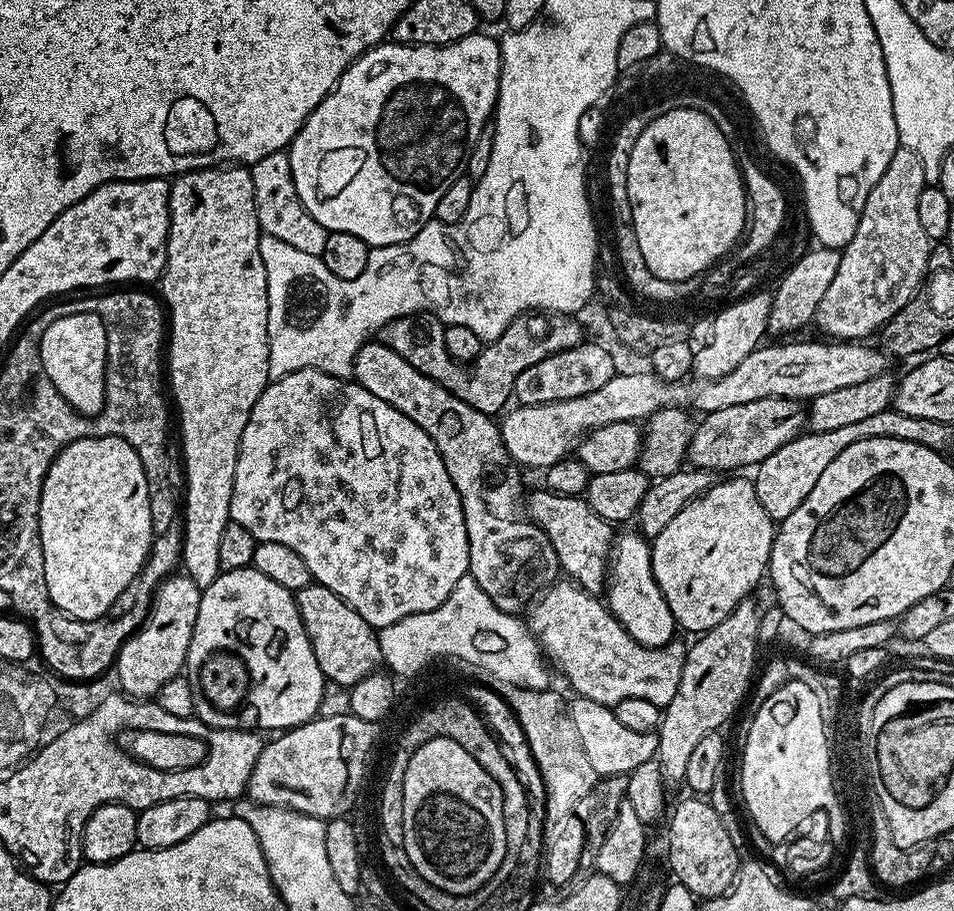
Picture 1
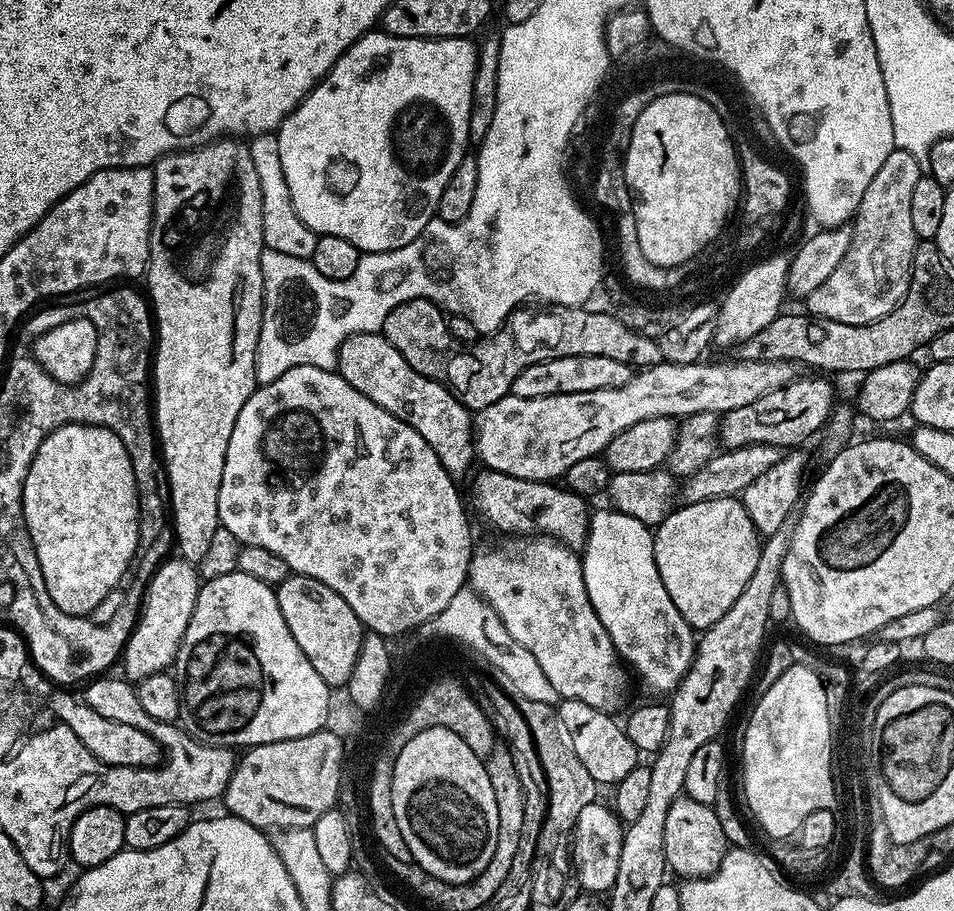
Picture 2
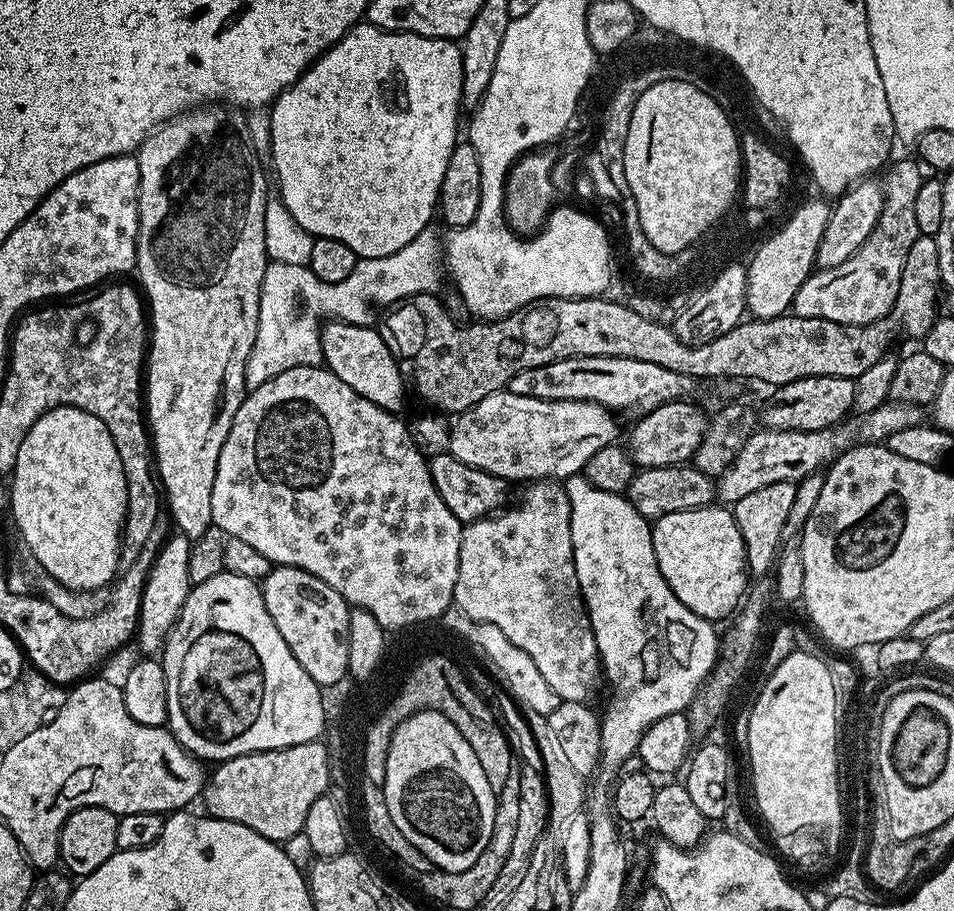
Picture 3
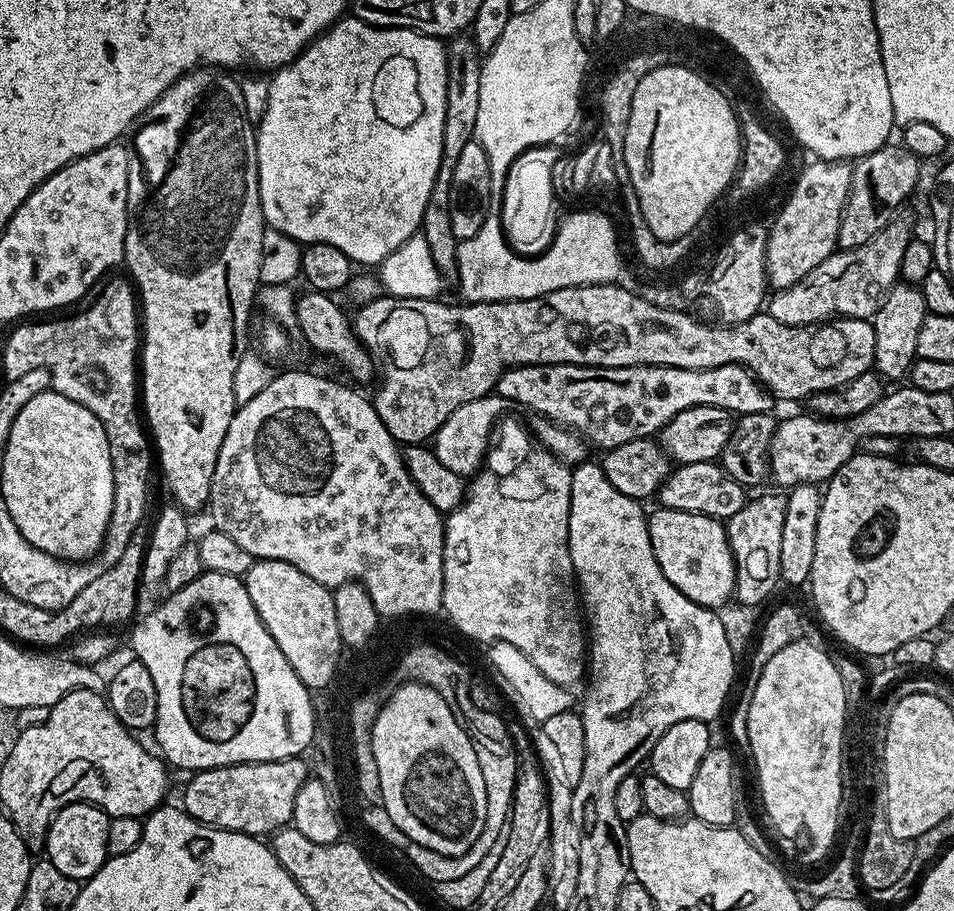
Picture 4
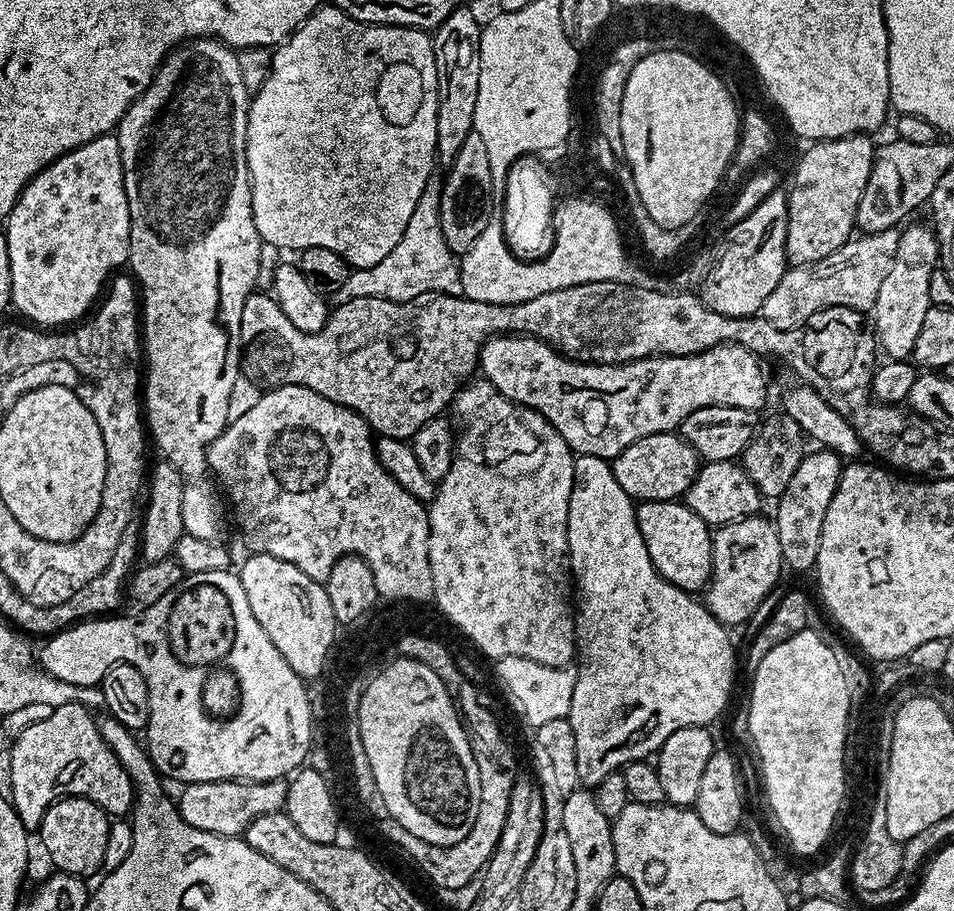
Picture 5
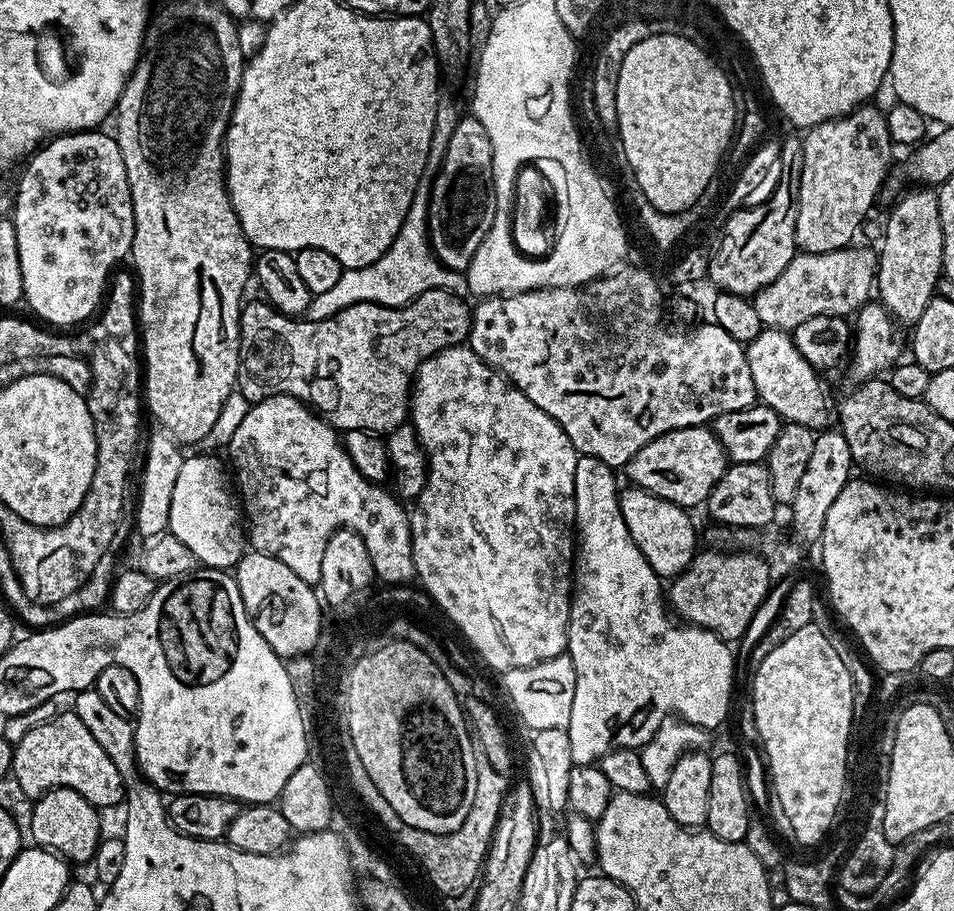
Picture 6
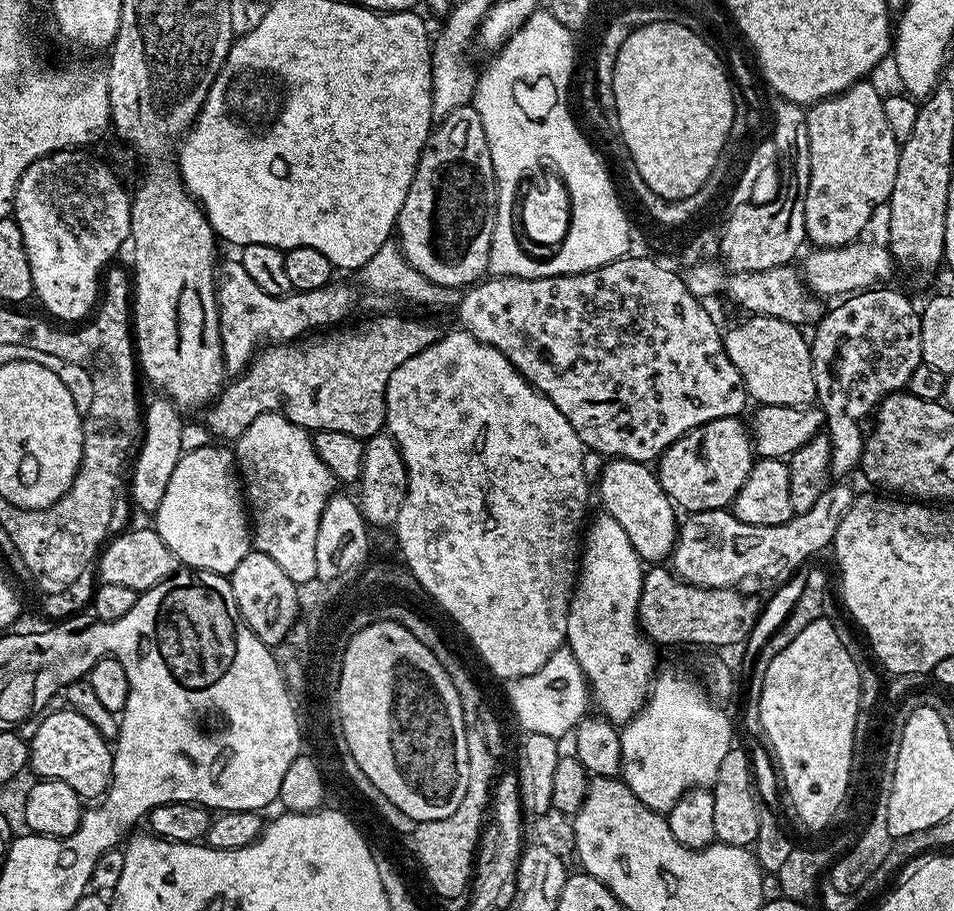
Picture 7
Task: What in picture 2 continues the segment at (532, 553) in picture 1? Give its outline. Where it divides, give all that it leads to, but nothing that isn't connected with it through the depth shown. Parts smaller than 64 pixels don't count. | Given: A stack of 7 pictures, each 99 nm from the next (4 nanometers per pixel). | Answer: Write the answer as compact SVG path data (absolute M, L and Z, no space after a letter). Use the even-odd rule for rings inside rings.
M360 332L357 336L346 338L342 342L340 353L336 359L335 371L339 372L342 378L346 378L346 382L350 382L350 386L354 386L354 390L358 390L358 394L366 394L366 398L370 398L370 402L382 406L382 410L394 414L394 418L398 418L414 430L418 430L418 434L422 434L422 438L426 438L426 446L430 446L430 450L434 450L434 454L438 454L438 462L442 462L442 466L454 478L469 475L468 467L471 466L472 460L474 464L477 459L473 413L464 405L463 399L455 395L447 384L439 384L436 380L418 374L418 370L414 370L414 366L410 366L410 362L406 362L406 358L402 358L402 354L398 354L398 350L384 335L380 332Z

